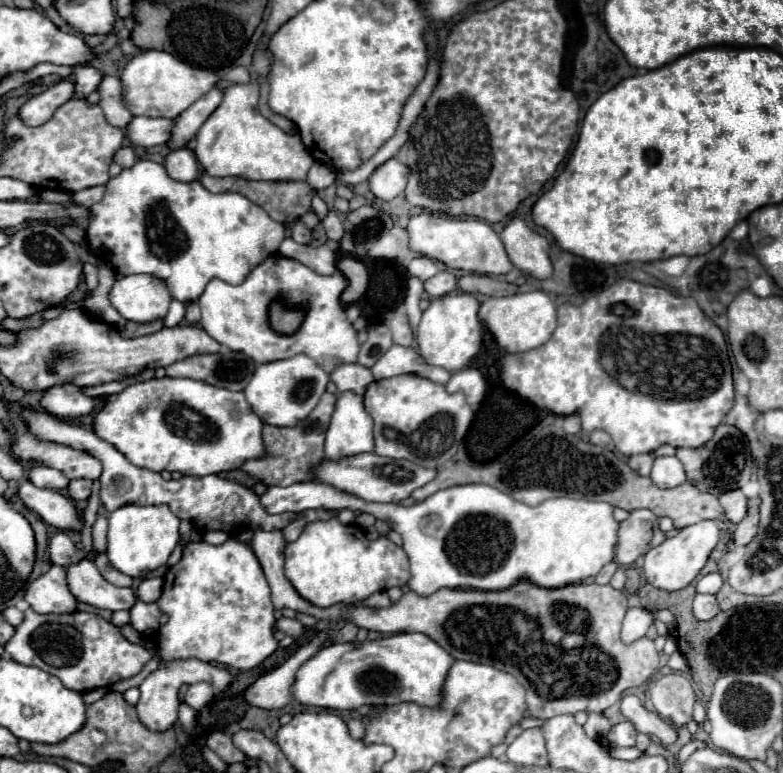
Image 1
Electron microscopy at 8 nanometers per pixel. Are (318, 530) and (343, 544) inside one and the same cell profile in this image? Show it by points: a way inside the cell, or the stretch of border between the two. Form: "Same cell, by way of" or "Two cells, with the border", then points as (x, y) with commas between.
Same cell, by way of (331, 541)

